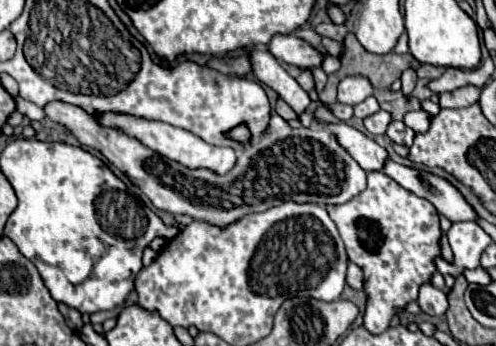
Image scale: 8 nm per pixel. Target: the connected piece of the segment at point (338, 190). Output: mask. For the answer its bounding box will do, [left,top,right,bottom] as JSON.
[43,100,367,228]

